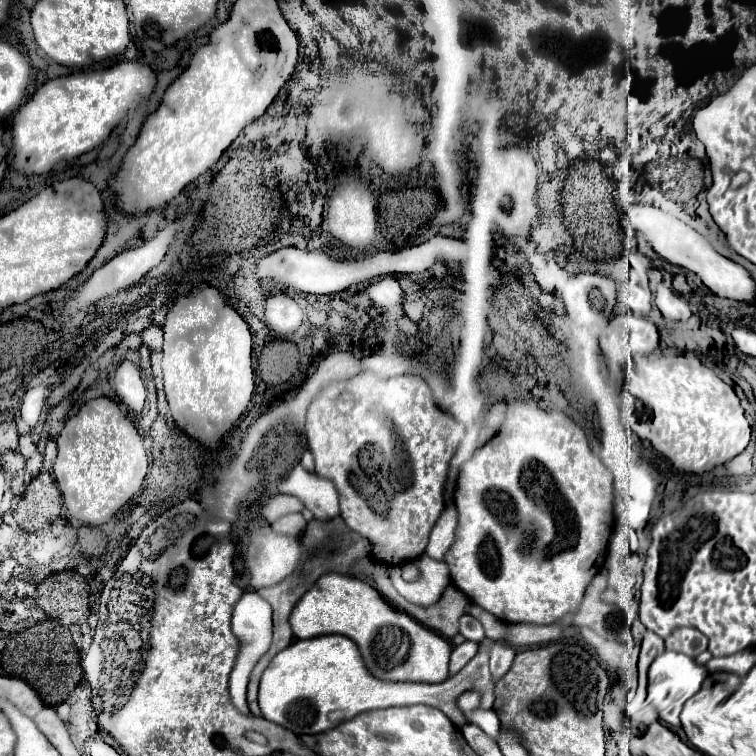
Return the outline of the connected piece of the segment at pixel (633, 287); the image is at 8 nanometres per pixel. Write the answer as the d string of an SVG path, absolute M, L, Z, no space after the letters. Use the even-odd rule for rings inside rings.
M630 275L630 279L620 287L618 301L622 301L634 315L648 315L652 309L652 291L648 287L646 275Z

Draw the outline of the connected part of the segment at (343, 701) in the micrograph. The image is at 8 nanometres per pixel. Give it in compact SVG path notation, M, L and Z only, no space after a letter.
M322 635L306 641L294 641L290 647L280 651L260 679L258 703L264 719L278 723L290 729L296 735L314 735L328 729L334 729L346 719L356 717L358 713L386 707L404 707L404 705L430 705L444 711L456 727L466 725L464 715L456 709L456 699L464 691L476 691L482 695L482 709L490 709L494 703L492 679L488 671L492 639L480 643L476 657L460 669L460 673L448 677L440 685L428 683L388 683L372 677L360 657L360 651L354 641L344 635Z

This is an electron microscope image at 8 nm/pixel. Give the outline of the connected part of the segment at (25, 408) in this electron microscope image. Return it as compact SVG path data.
M43 386L31 388L25 393L20 412L26 425L18 426L19 435L29 434L34 429L45 408L48 395L49 391Z

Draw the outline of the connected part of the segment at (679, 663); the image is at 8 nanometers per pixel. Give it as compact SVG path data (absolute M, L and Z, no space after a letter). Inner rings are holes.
M664 651L664 653L654 661L654 665L650 667L650 671L652 671L652 673L650 673L650 677L648 677L648 679L650 679L650 685L648 685L648 701L656 707L662 723L666 723L666 725L672 727L672 729L680 729L678 715L680 715L680 711L682 711L682 705L684 705L684 701L686 701L688 697L692 697L692 695L700 689L704 677L708 675L708 669L706 669L704 665L698 665L694 659L690 659L690 657L682 655L682 653ZM658 673L664 675L664 681L654 683L654 677L656 677Z

